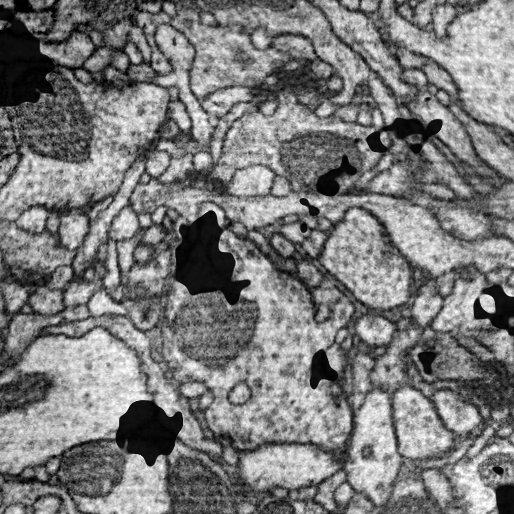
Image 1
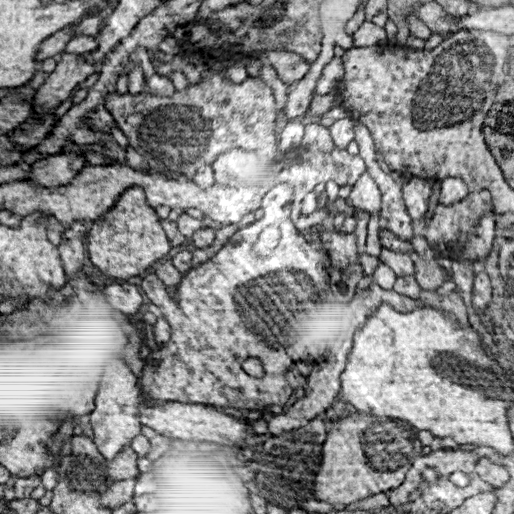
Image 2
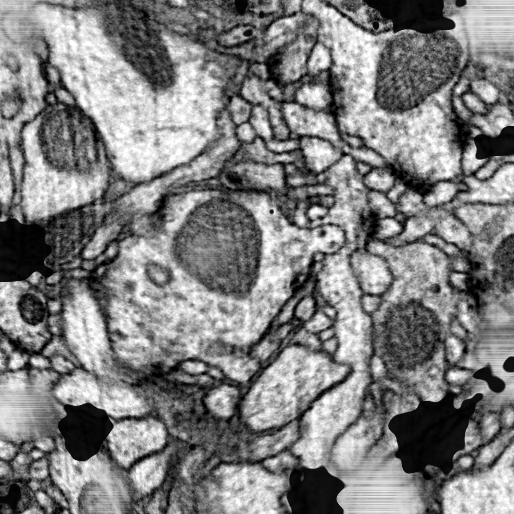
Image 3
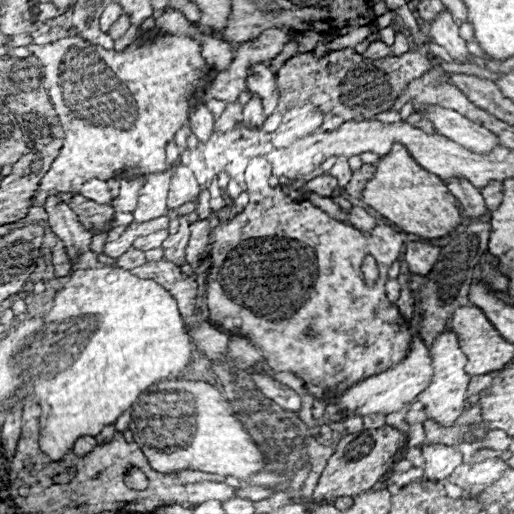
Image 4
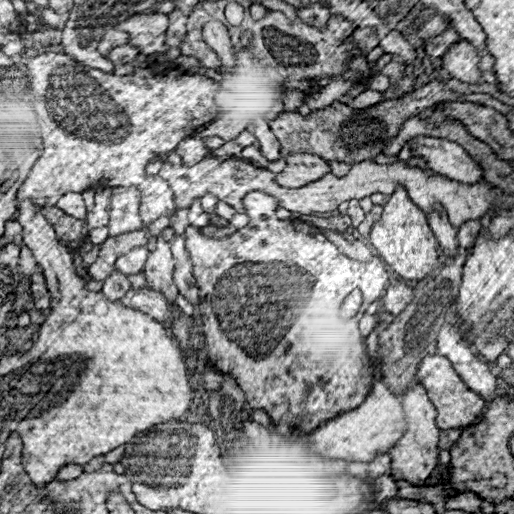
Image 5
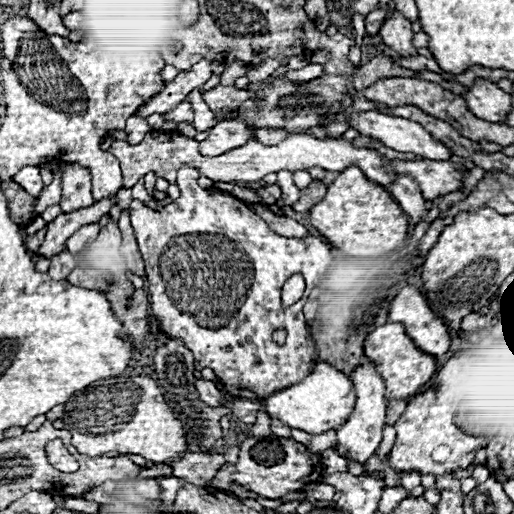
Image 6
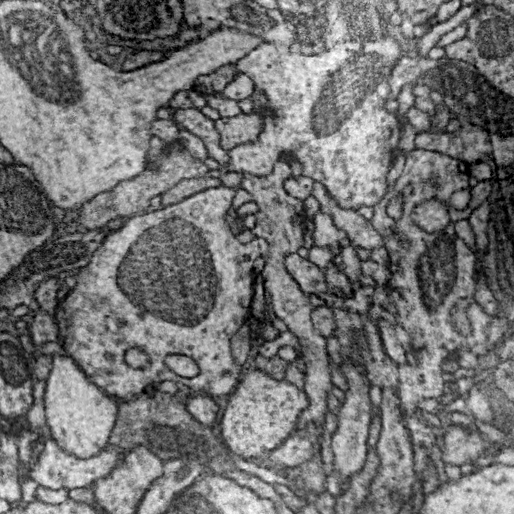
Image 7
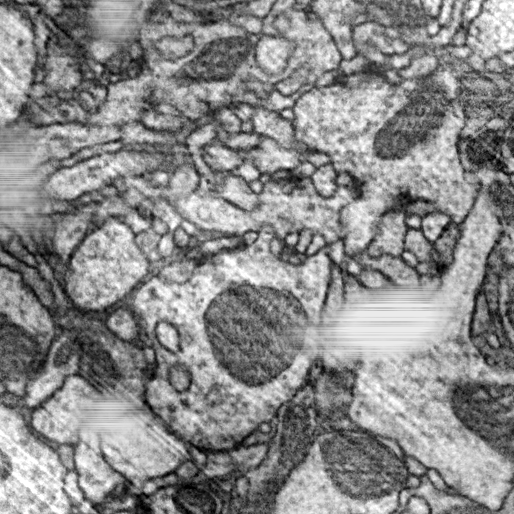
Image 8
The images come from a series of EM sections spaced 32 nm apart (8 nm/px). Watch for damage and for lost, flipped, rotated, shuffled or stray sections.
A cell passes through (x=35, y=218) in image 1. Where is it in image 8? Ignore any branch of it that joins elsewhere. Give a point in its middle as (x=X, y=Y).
(x=433, y=224)

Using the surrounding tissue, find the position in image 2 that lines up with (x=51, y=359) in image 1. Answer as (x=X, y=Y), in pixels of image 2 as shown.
(x=426, y=336)

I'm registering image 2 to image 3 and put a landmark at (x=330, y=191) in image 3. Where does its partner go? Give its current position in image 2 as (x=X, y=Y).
(x=330, y=186)

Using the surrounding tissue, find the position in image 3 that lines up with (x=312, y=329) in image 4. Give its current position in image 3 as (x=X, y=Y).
(x=161, y=277)

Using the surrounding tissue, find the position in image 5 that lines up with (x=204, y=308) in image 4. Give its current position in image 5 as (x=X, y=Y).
(x=205, y=346)

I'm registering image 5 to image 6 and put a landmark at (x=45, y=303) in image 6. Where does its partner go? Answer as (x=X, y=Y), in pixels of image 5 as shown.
(x=103, y=323)

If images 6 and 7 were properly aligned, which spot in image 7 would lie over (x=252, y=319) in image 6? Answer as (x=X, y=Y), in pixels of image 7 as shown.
(x=142, y=323)

